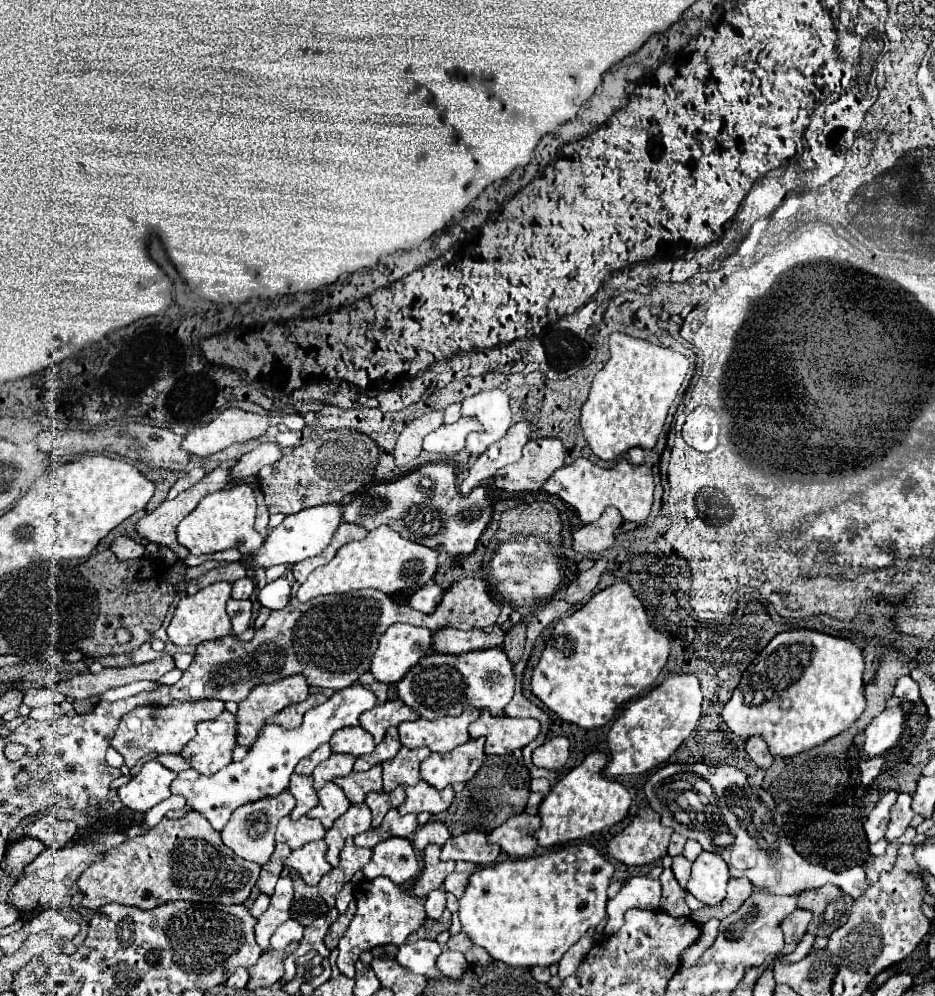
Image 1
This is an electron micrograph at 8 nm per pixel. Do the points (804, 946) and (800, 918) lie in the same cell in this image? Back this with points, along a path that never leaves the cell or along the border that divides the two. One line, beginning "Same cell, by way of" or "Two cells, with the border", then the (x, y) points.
Two cells, with the border (781, 954), (785, 955), (794, 952), (798, 944), (801, 942), (805, 933)

